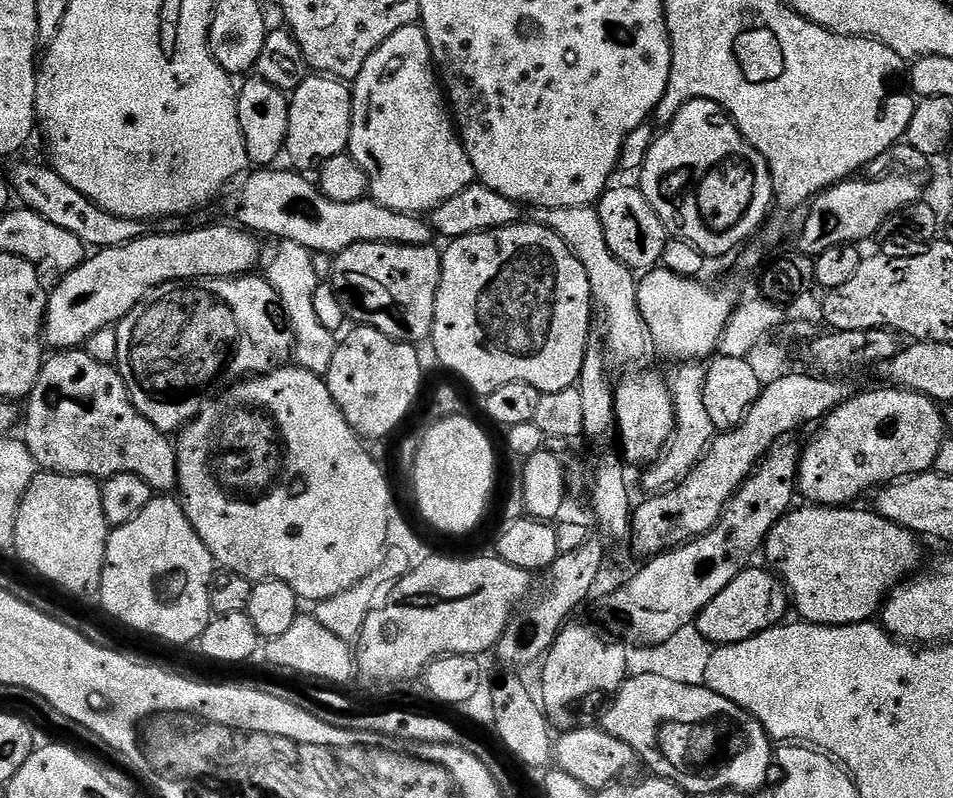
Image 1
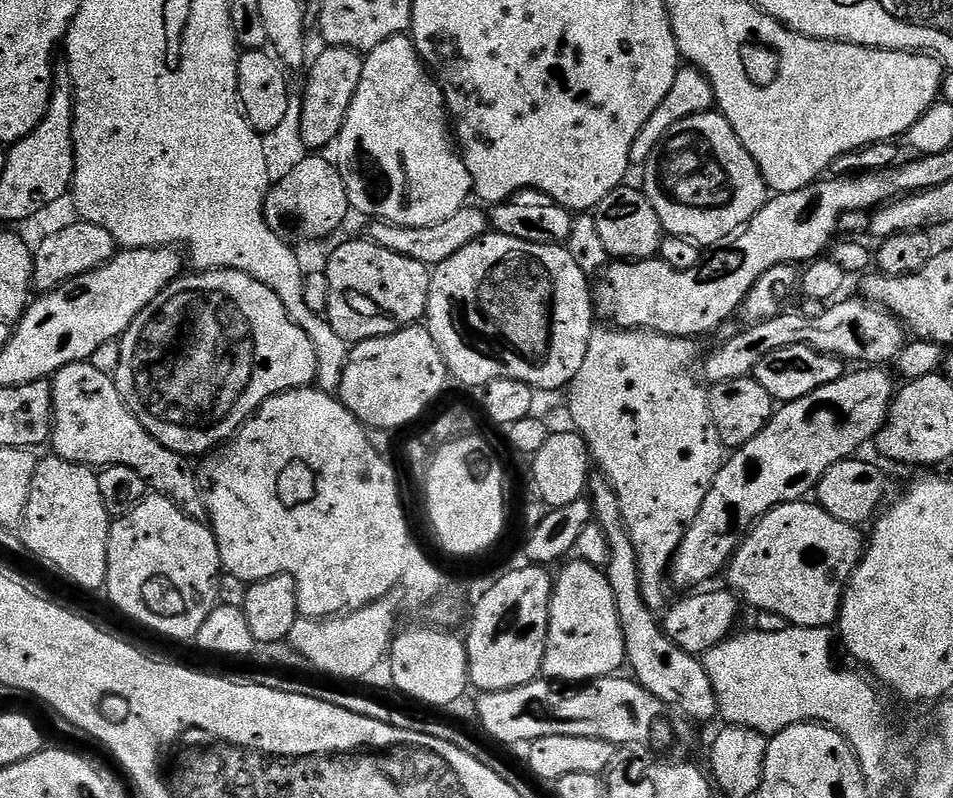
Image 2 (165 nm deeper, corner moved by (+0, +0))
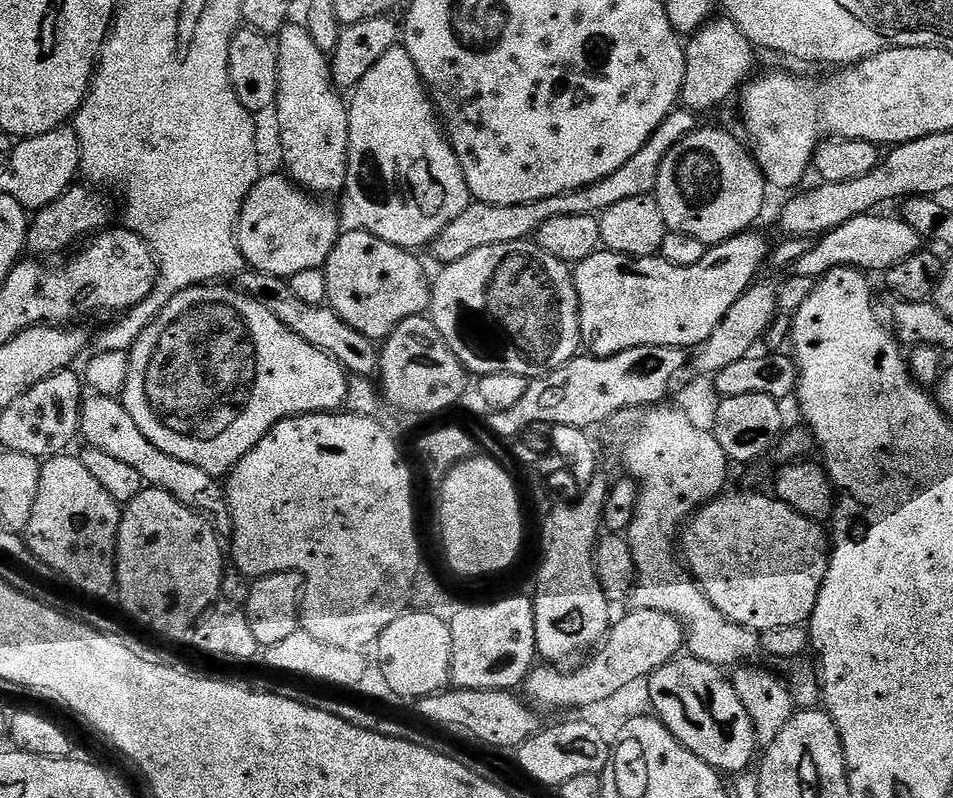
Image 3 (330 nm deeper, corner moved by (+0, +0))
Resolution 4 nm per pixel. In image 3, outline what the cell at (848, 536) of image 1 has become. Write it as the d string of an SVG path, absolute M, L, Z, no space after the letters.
M748 492L745 496L728 496L729 494L721 494L714 500L708 501L682 529L682 559L691 572L692 577L700 583L700 588L706 594L706 598L710 598L710 602L714 602L714 606L718 606L718 610L722 610L722 614L726 614L726 618L730 622L738 622L738 626L750 626L756 632L762 633L768 630L778 630L779 627L798 627L807 625L812 618L812 611L818 602L818 594L822 590L822 582L826 578L826 570L828 569L828 557L830 555L830 536L827 531L824 532L819 523L810 518L806 518L802 514L798 514L790 506L786 506L781 500L777 500L775 495L759 496L756 492Z

